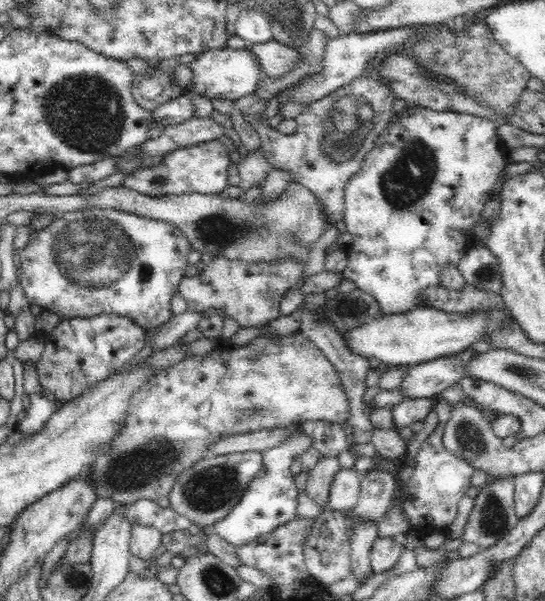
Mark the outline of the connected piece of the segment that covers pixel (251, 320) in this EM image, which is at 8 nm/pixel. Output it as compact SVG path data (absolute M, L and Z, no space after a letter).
M226 257L215 258L212 263L200 269L200 273L192 278L185 276L178 285L177 292L186 300L187 308L191 311L208 313L212 309L223 310L228 318L234 318L241 328L261 325L279 317L280 300L285 297L286 291L298 287L303 281L304 263L285 260L268 264L248 264L244 261L232 261Z

